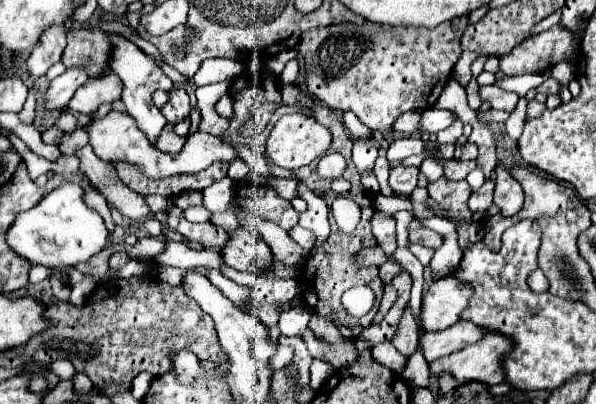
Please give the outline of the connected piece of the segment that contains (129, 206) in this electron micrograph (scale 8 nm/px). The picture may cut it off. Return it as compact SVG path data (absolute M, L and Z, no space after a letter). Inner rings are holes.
M87 144L85 148L77 150L77 156L81 160L81 170L87 174L93 186L107 198L109 204L113 204L125 218L129 220L141 220L151 214L147 202L141 194L127 188L119 178L113 166L105 166L93 152L93 148Z

